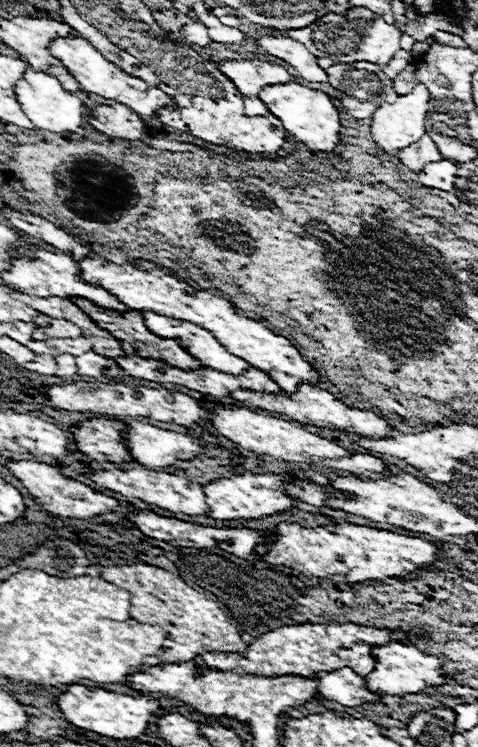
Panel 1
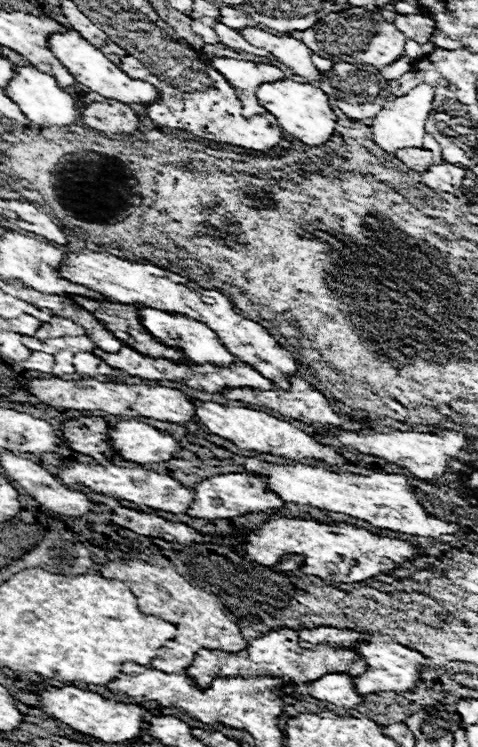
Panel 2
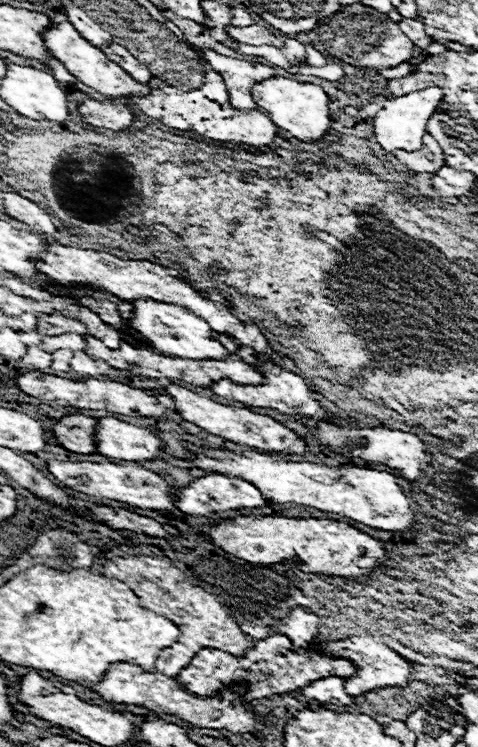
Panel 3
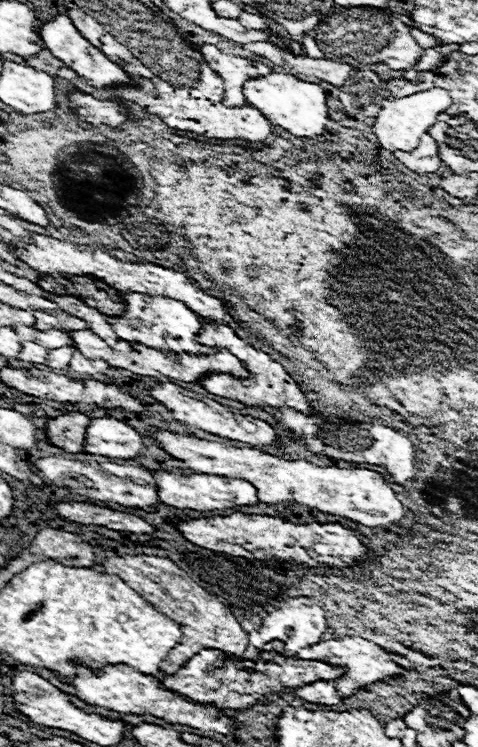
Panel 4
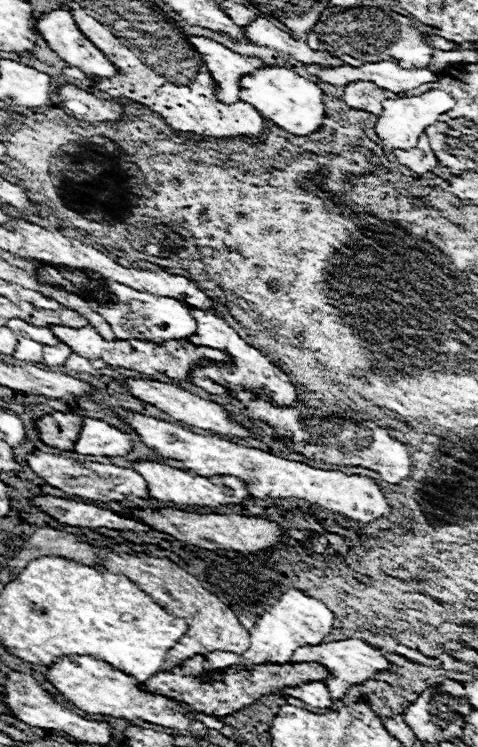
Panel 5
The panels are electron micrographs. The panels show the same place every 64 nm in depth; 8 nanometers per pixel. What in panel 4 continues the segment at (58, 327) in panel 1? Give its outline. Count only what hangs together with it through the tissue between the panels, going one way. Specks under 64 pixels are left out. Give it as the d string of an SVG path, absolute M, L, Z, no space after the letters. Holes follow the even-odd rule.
M34 310L36 330L64 330L64 328L88 328L84 320L58 310Z

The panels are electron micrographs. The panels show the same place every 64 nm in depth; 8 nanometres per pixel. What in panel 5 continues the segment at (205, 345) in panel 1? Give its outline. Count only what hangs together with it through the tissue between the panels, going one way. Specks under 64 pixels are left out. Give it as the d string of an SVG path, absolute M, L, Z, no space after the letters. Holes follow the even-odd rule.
M106 280L104 286L112 296L108 304L100 304L94 298L86 298L86 300L96 312L104 316L104 320L108 320L118 340L138 338L138 340L184 340L188 342L186 338L192 332L196 332L196 322L180 300L168 298L168 296L156 296L150 292L138 292L114 280Z

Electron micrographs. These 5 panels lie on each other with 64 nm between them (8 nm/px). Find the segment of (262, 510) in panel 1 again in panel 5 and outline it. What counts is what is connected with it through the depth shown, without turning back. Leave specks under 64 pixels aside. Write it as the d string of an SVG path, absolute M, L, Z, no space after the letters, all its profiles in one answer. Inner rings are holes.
M148 460L132 462L132 468L136 472L140 472L140 476L148 484L150 498L156 498L156 500L184 504L184 506L220 506L220 504L240 504L242 500L250 498L244 484L240 484L232 476L210 476L210 478L206 478L206 476L198 476L190 470L180 470L180 468L172 468L172 466L148 462Z

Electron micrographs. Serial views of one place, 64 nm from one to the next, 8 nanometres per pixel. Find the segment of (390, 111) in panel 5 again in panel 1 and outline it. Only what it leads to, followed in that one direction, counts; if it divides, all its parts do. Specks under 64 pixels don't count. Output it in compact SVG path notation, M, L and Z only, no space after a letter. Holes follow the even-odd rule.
M418 84L410 94L398 96L394 104L384 102L372 116L372 138L378 144L378 148L394 156L398 150L418 142L426 134L424 120L428 114L428 100L430 100L428 88L424 88L424 84Z

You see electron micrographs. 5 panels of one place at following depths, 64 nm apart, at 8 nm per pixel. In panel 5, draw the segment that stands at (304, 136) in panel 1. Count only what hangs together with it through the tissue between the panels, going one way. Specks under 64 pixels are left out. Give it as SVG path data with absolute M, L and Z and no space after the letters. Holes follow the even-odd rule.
M264 66L254 74L240 78L240 100L254 106L266 120L272 120L276 126L284 128L296 136L308 136L322 126L324 120L324 92L310 80L302 78L286 66Z

